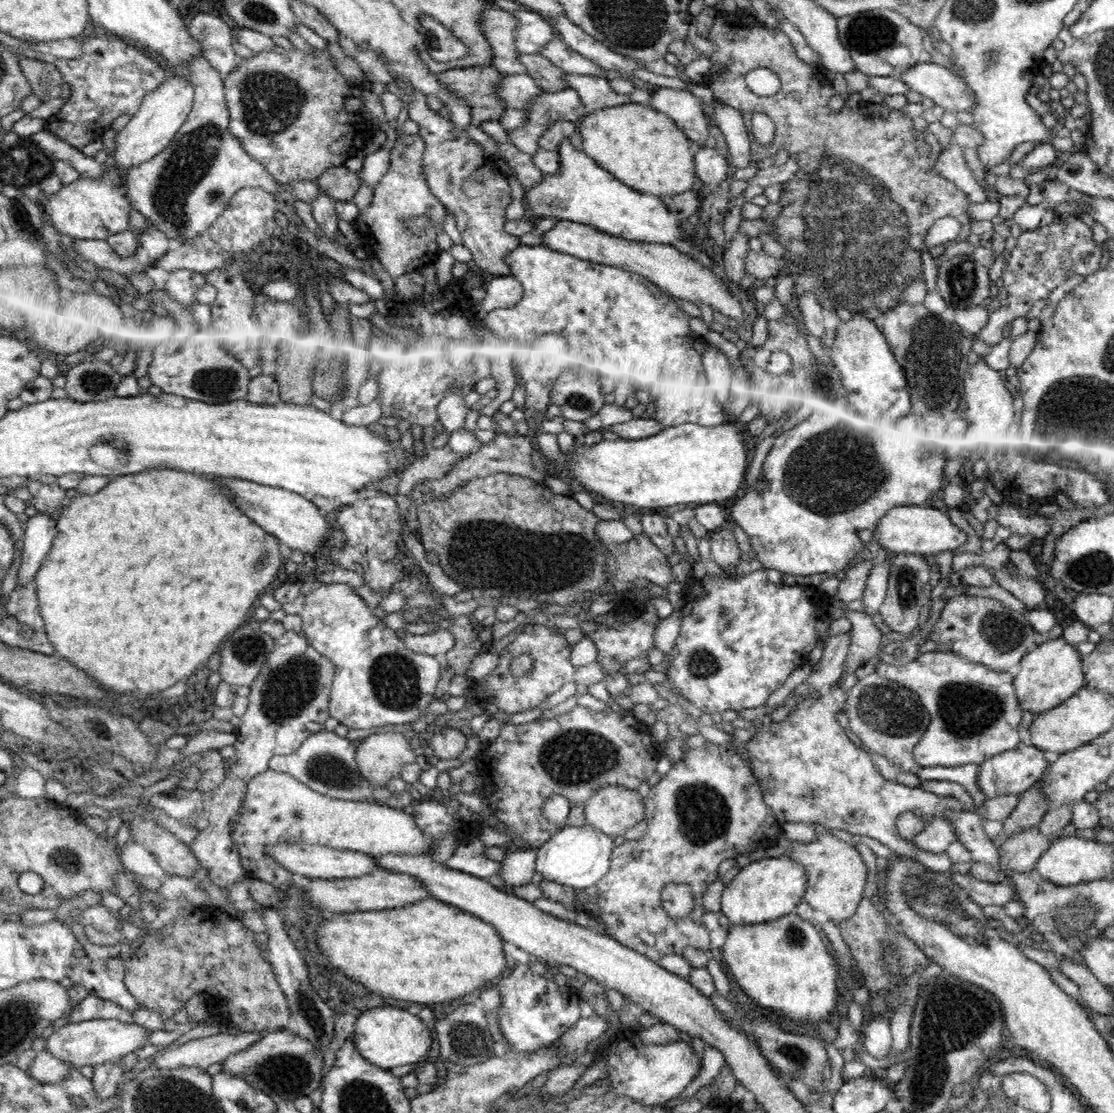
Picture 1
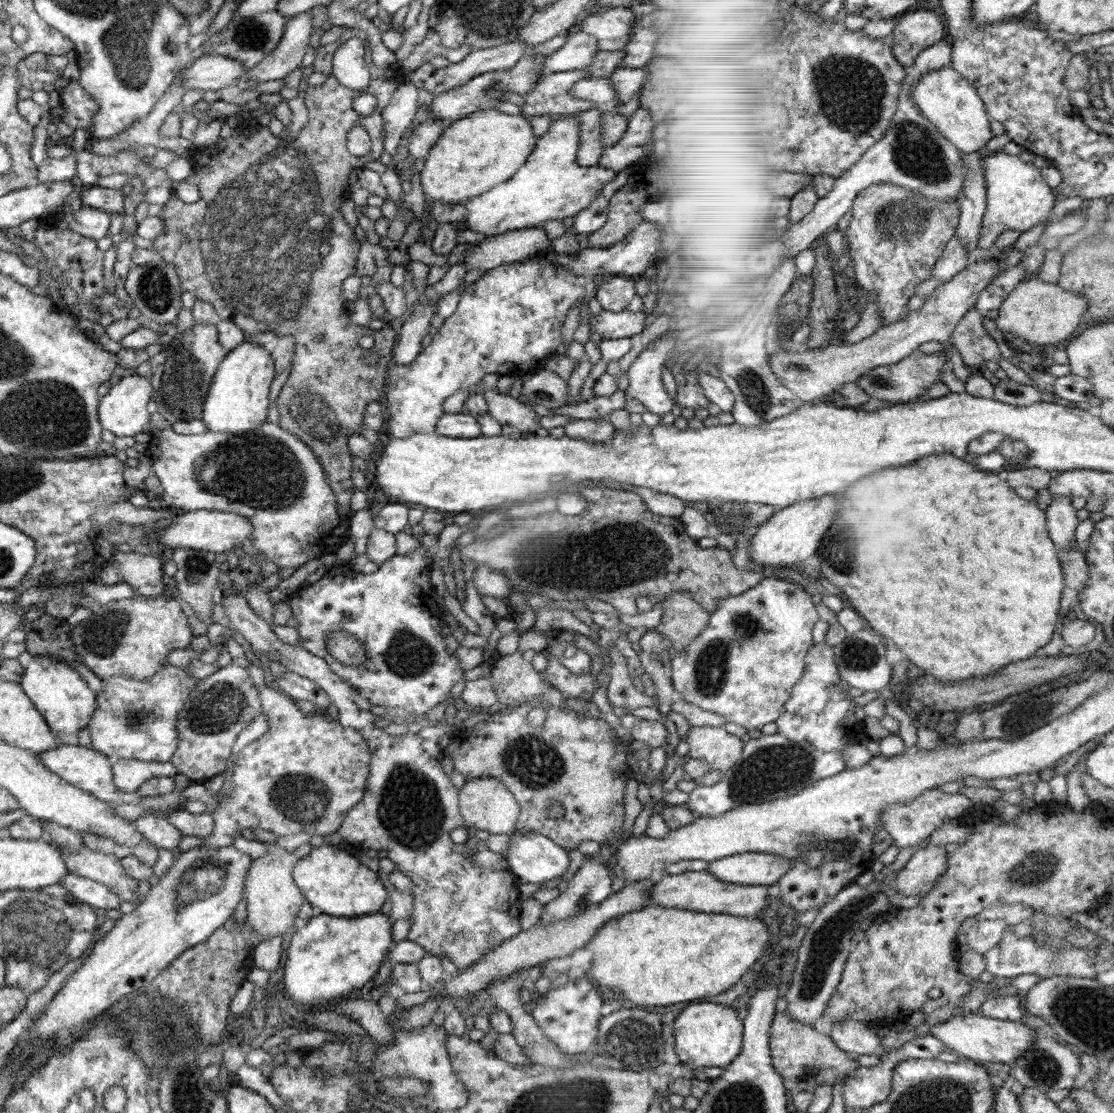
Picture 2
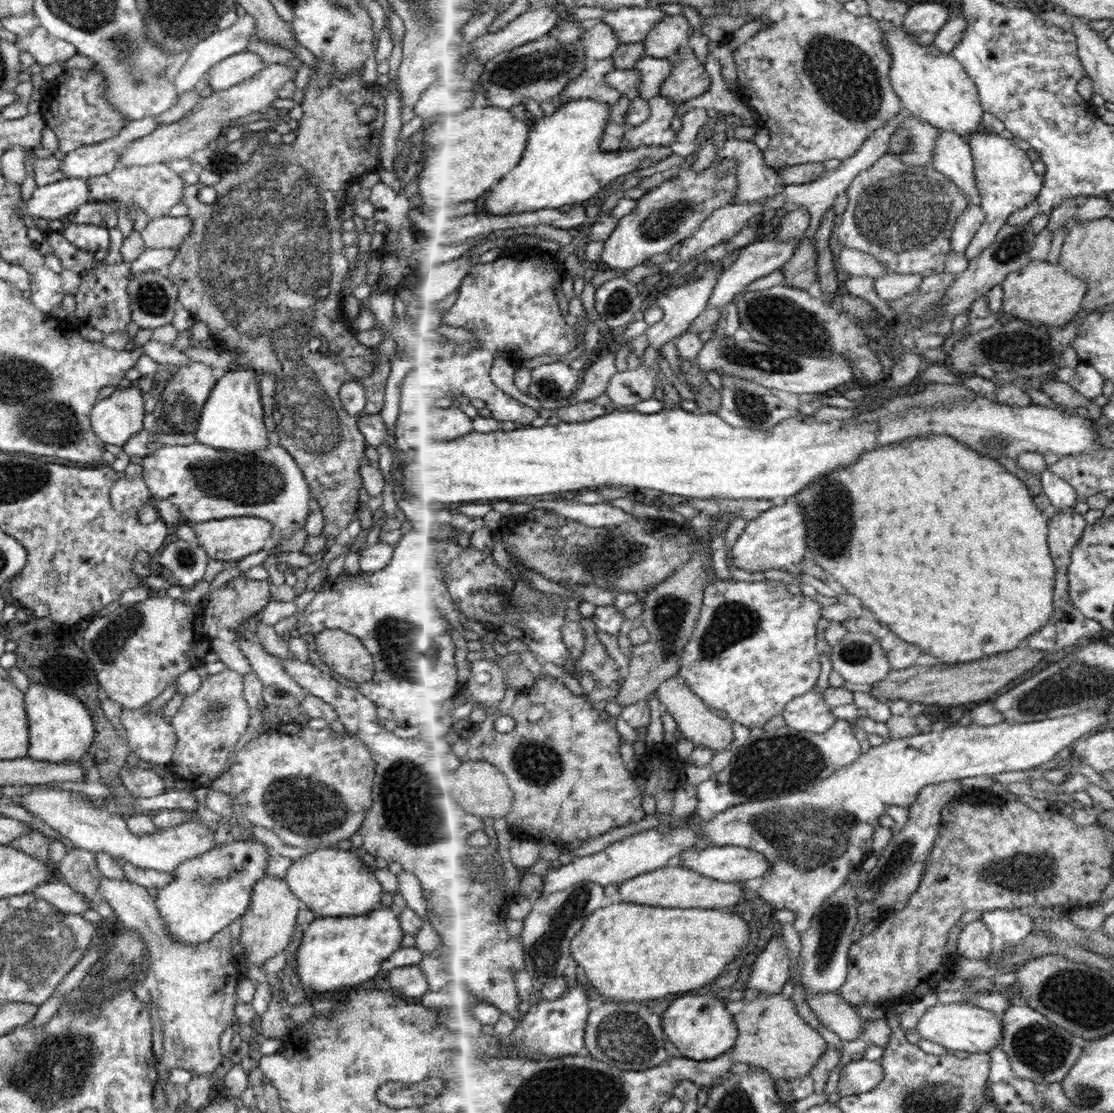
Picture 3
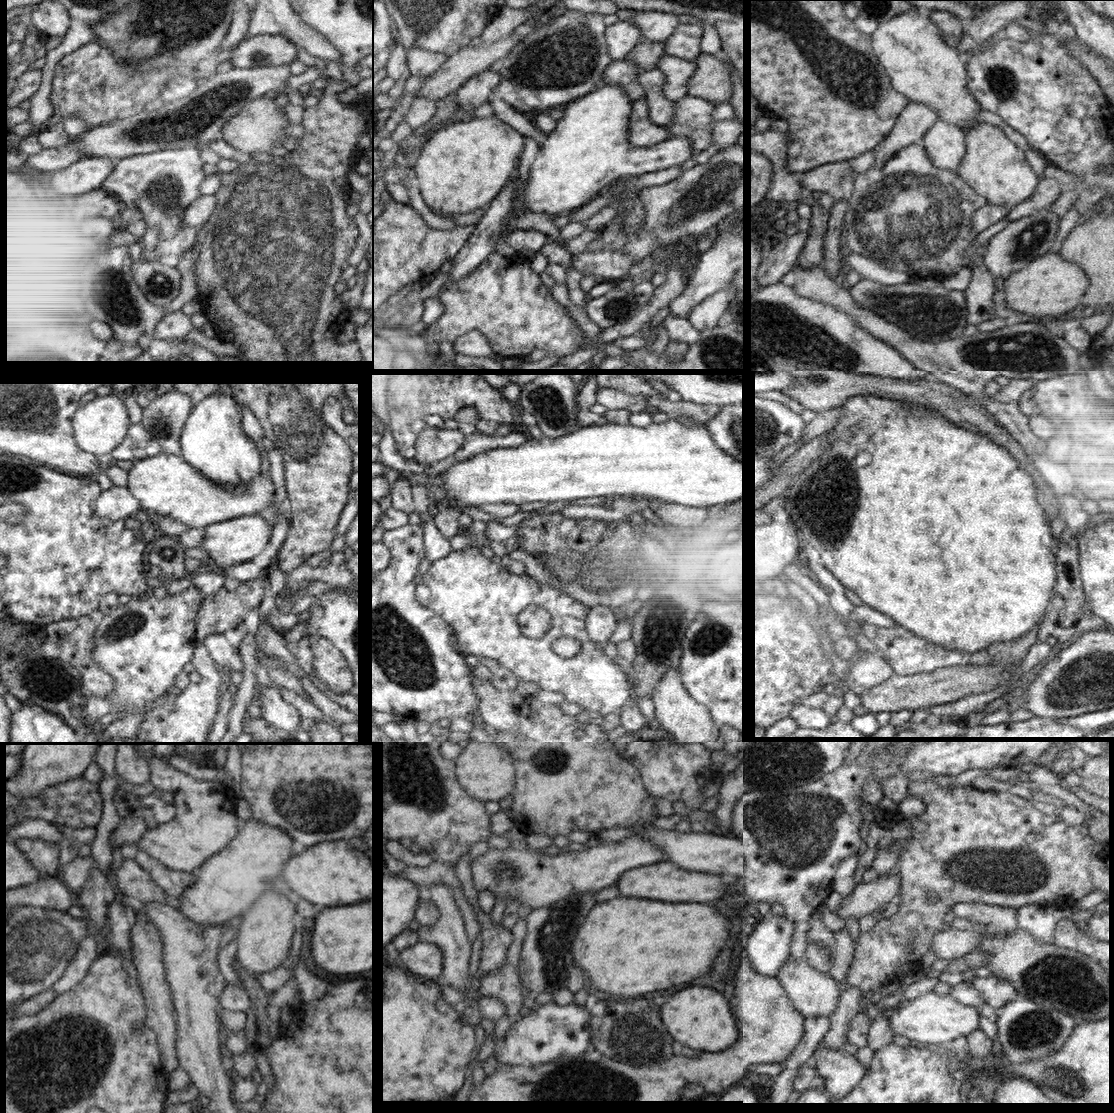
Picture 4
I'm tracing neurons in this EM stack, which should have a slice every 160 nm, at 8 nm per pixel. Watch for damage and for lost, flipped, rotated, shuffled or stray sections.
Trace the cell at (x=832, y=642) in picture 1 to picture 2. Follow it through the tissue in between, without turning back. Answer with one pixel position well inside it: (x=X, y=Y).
(x=299, y=688)

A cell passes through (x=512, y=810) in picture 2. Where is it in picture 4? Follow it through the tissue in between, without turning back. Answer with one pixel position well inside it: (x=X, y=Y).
(x=487, y=771)

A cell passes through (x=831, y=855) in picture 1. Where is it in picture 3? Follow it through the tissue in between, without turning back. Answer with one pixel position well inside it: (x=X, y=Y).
(x=267, y=928)

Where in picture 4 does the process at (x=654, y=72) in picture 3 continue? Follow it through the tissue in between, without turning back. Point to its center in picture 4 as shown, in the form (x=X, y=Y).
(x=678, y=71)

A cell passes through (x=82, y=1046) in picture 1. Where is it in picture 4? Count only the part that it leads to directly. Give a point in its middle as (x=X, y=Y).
(x=932, y=1019)

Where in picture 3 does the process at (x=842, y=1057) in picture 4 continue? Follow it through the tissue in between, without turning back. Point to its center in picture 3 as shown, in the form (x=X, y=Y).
(x=860, y=1077)

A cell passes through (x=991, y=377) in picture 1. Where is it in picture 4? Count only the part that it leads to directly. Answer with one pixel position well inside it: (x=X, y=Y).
(x=100, y=426)

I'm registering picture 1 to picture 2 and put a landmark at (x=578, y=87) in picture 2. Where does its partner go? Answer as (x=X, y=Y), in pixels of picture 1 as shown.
(x=542, y=88)

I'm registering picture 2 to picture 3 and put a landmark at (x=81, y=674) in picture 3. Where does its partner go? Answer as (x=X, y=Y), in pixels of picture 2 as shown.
(x=81, y=668)

